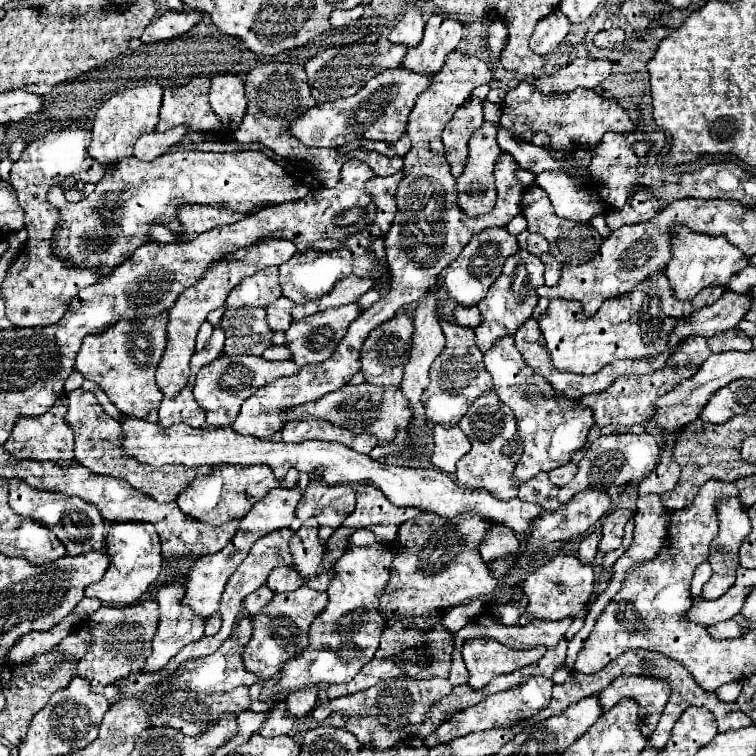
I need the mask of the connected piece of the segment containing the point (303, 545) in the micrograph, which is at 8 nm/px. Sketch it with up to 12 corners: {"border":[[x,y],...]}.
{"border":[[312,517],[290,542],[294,568],[314,590],[326,590],[334,568],[324,570],[328,542]]}

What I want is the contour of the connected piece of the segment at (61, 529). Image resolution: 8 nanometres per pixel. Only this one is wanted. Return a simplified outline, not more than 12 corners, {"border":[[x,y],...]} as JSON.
{"border":[[10,480],[16,514],[48,526],[70,556],[104,548],[106,520],[78,496]]}

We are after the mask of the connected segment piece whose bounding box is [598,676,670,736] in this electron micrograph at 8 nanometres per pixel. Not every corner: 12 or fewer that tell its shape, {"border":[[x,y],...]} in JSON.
{"border":[[620,676],[598,694],[602,710],[634,698],[650,736],[670,686],[648,676]]}

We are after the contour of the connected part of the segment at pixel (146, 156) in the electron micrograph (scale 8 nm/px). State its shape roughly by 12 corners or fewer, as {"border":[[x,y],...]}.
{"border":[[184,128],[140,136],[138,160],[154,160],[184,136]]}

